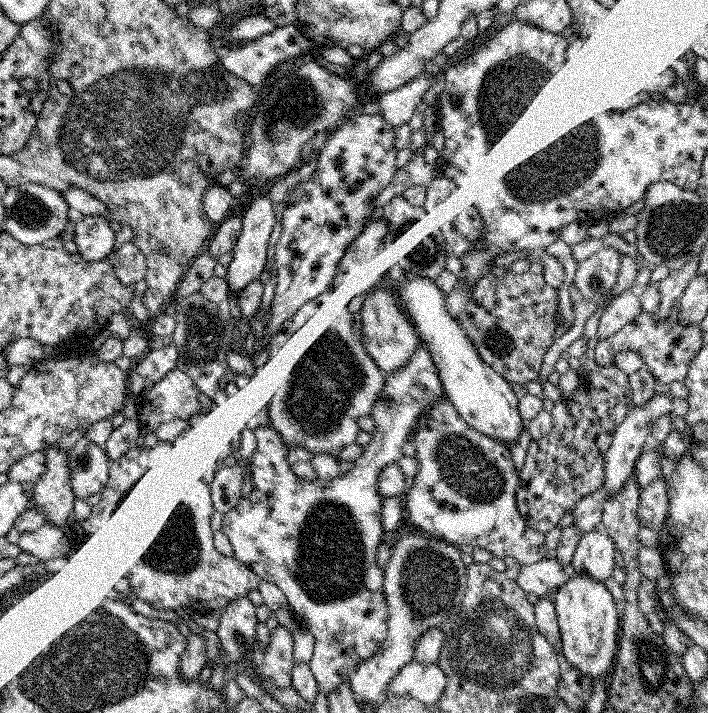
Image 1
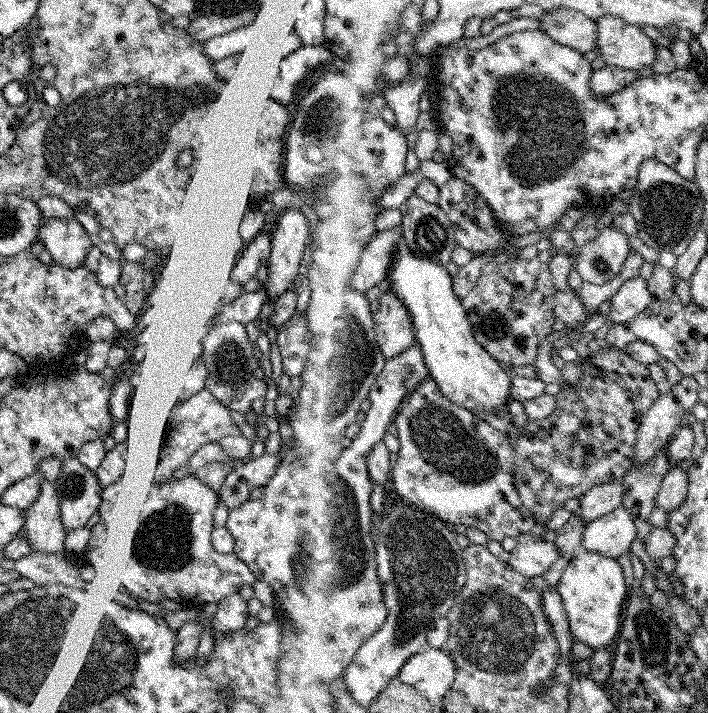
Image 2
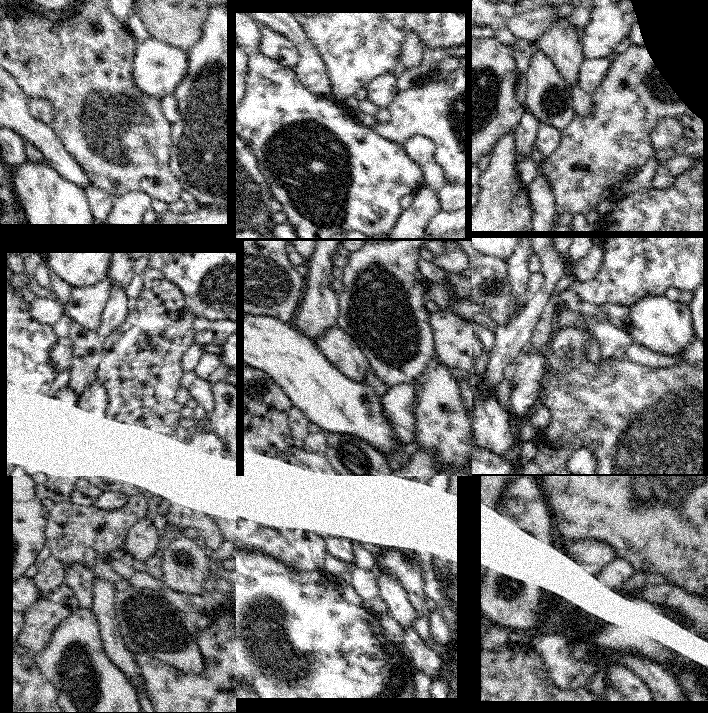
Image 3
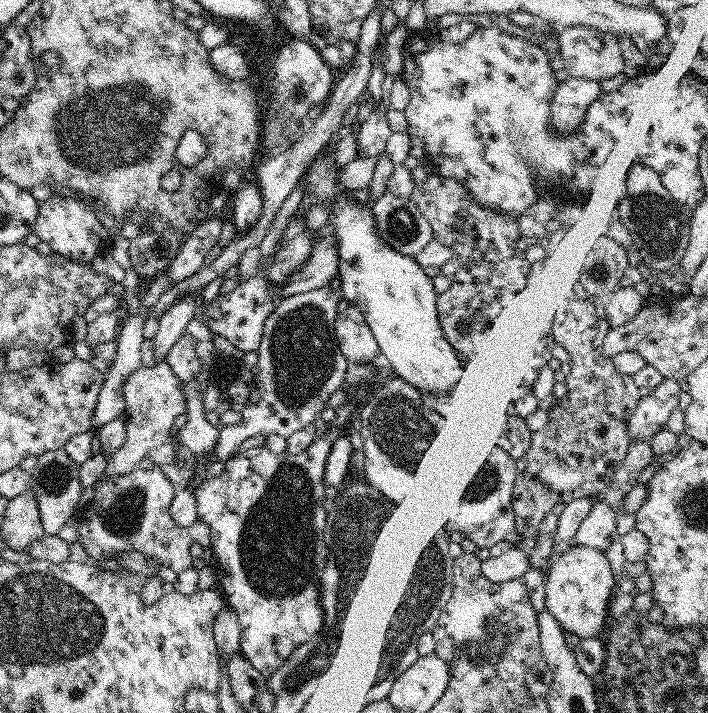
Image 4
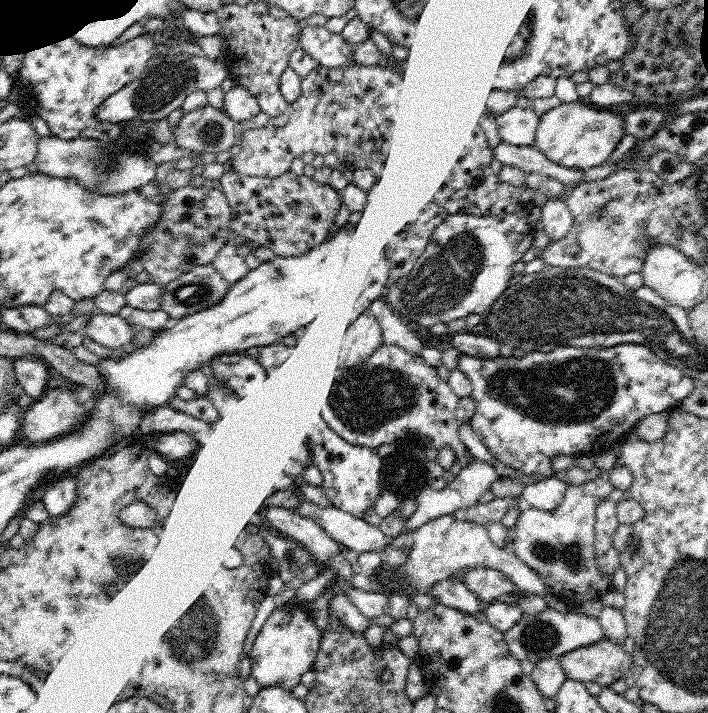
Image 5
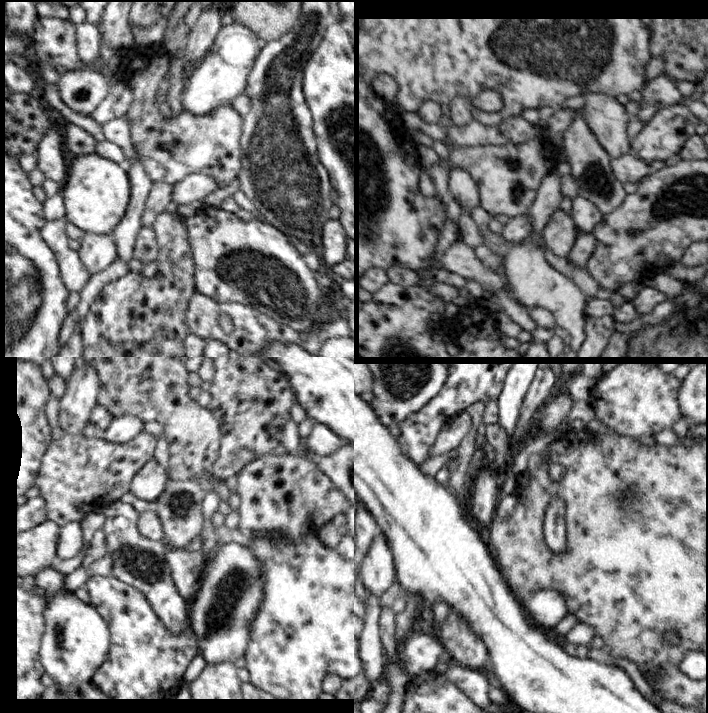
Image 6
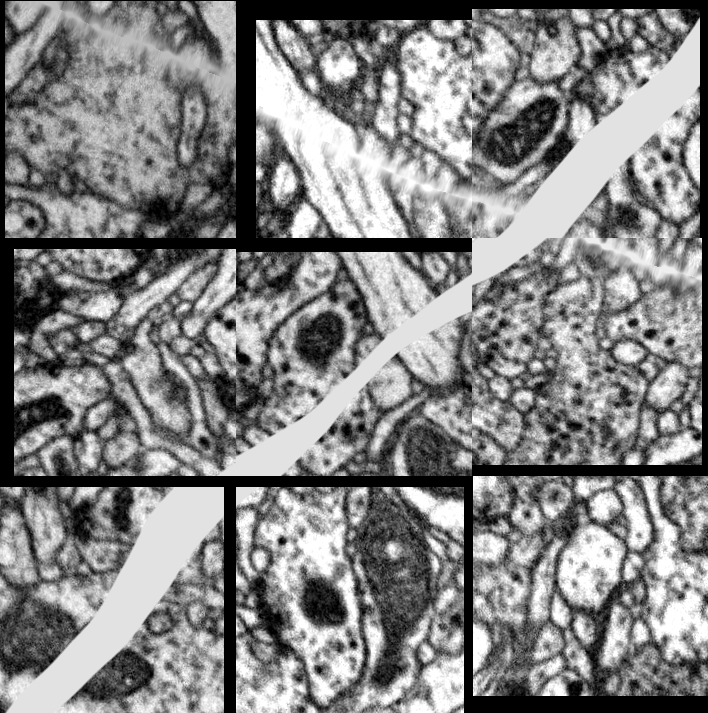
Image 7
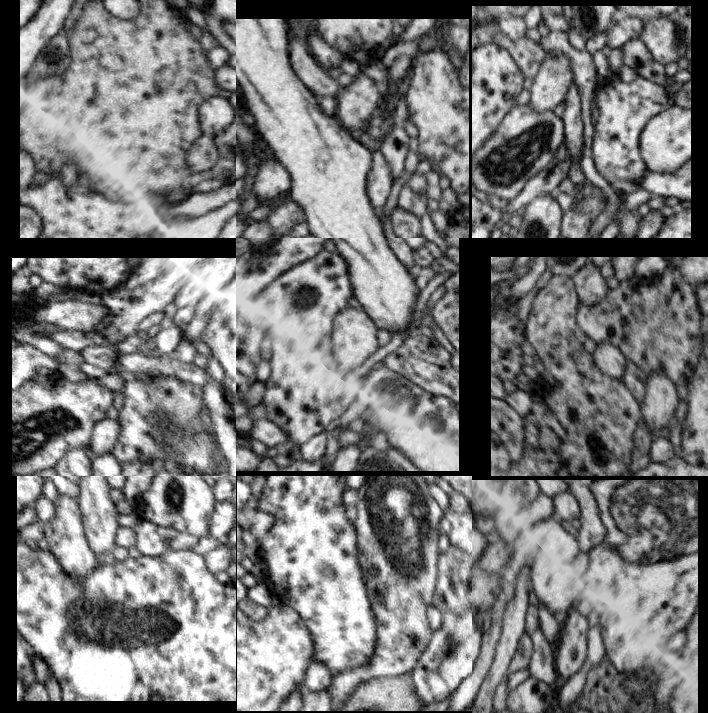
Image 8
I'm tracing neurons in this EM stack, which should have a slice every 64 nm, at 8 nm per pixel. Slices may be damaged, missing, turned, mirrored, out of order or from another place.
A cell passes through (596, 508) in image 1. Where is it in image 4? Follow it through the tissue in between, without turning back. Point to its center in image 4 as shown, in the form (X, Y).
(569, 521)

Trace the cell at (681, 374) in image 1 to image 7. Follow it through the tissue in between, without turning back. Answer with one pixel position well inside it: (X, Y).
(686, 324)

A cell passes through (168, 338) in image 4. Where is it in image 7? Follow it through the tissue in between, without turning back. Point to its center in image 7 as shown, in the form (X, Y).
(233, 273)

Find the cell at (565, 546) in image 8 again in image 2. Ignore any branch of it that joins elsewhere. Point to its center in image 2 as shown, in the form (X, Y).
(594, 593)

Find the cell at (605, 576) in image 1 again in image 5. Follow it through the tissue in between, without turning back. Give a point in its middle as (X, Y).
(519, 126)

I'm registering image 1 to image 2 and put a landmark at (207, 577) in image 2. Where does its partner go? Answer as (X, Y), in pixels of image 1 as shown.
(210, 578)

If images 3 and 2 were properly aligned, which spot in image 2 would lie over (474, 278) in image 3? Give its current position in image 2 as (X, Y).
(238, 384)

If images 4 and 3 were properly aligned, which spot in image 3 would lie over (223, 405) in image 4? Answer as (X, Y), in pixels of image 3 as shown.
(445, 254)

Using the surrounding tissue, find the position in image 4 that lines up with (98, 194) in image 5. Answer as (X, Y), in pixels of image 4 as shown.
(518, 141)

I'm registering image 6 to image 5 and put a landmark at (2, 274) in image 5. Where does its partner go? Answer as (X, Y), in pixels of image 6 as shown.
(347, 667)

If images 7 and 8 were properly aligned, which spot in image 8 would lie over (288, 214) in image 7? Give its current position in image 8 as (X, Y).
(270, 209)

